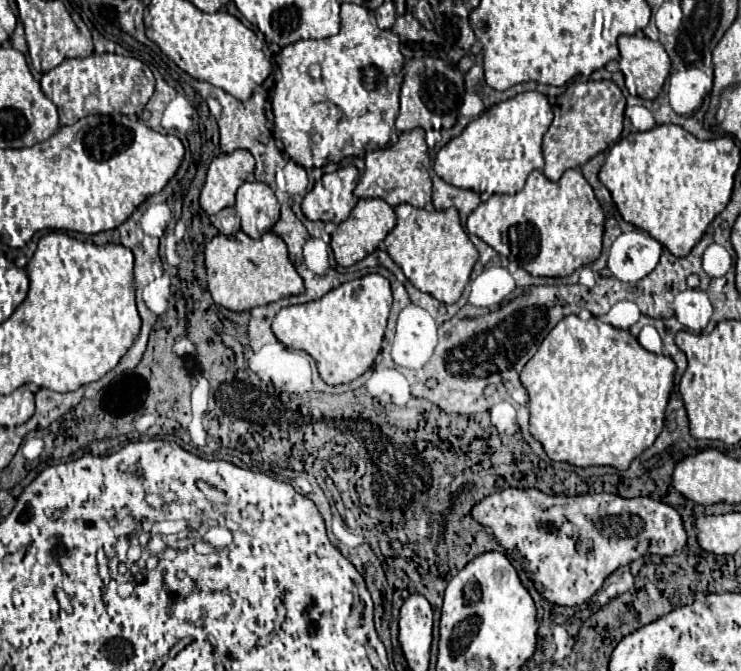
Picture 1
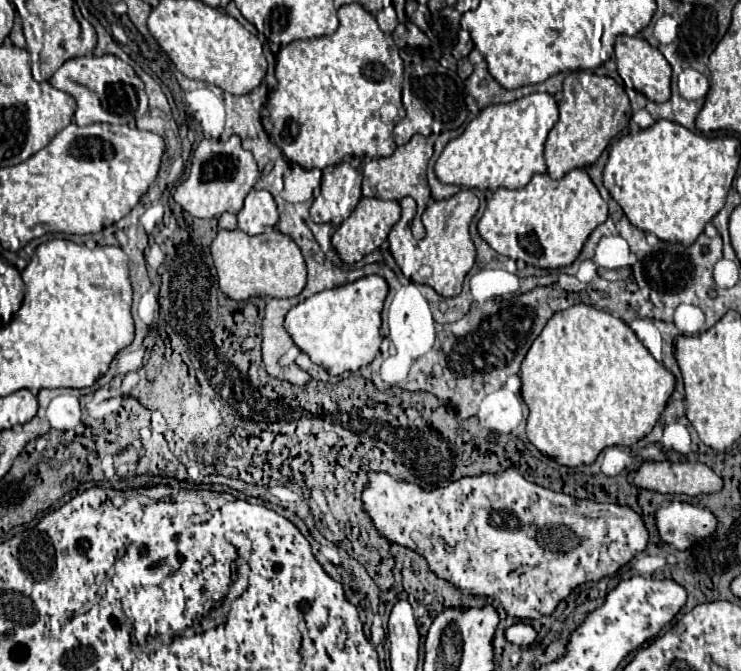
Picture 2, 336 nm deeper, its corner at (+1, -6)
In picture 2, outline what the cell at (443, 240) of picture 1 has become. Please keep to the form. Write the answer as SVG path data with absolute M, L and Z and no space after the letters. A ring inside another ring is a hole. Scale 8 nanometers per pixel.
M461 190L449 200L433 202L423 212L423 226L425 238L415 240L411 234L411 220L415 216L415 200L403 198L401 200L401 218L389 232L389 250L405 274L407 280L415 284L429 284L437 294L445 298L455 298L461 292L465 274L475 264L475 246L469 238L469 222L479 208L479 198L471 190Z

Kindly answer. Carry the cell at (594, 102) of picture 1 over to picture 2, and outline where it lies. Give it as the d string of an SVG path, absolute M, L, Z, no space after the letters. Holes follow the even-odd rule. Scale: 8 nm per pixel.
M571 72L563 82L563 98L559 102L559 122L545 142L547 174L555 180L563 178L573 168L591 166L609 142L631 120L631 106L625 90L609 76L597 76L593 72Z

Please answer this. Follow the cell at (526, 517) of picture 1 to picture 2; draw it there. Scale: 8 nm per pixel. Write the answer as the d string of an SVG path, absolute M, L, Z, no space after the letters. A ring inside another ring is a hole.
M513 468L505 470L501 476L485 474L461 478L431 492L425 492L409 482L399 482L385 472L371 472L369 478L369 486L361 498L381 536L423 554L439 578L449 580L463 592L499 600L503 608L517 618L533 620L551 614L577 586L615 574L621 566L643 552L649 540L643 518L629 506L599 504L593 500L557 494L527 482ZM417 536L429 538L433 548L429 552L423 550L417 544Z

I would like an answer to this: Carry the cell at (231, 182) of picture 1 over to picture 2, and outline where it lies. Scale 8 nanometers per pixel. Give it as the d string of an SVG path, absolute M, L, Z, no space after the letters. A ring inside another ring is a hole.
M231 136L227 142L201 140L191 156L189 178L175 190L175 202L195 218L219 218L225 212L237 214L243 208L245 196L259 180L259 170L253 154L241 148L239 136Z

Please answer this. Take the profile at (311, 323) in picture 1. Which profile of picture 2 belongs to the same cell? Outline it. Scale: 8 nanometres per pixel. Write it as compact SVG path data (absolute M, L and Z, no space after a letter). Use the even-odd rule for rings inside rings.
M365 276L351 284L323 290L299 302L285 316L285 330L293 342L331 376L357 372L373 362L381 346L381 308L387 296L387 282L377 276Z

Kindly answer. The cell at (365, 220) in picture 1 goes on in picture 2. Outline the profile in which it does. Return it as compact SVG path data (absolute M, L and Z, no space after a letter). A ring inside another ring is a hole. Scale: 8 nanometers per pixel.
M361 198L357 208L351 212L351 216L337 228L337 232L331 238L333 248L337 250L339 258L343 264L355 264L359 262L363 256L371 254L373 250L377 250L389 236L391 228L395 226L395 222L401 216L401 206L399 202L393 200L379 200L379 198Z

